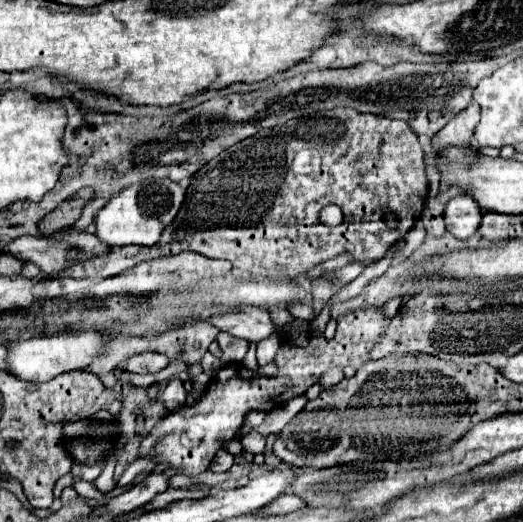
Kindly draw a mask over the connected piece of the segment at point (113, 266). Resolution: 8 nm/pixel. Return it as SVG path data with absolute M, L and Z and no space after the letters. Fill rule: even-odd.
M354 109L322 111L300 119L290 119L280 127L260 129L256 135L224 149L216 159L194 173L176 219L162 231L156 245L114 247L100 257L92 257L82 265L74 265L72 269L62 271L60 277L110 277L134 267L140 261L174 255L180 251L194 251L212 259L228 259L232 261L236 275L264 275L264 271L284 271L292 277L298 277L318 263L338 257L344 251L354 253L356 261L376 261L384 257L390 245L404 239L404 235L414 225L414 215L420 219L426 199L428 179L424 153L416 133L408 123L388 117L364 115ZM330 203L338 205L344 213L344 223L334 229L328 229L318 221L320 209ZM388 211L394 213L398 221L396 229L386 225Z

